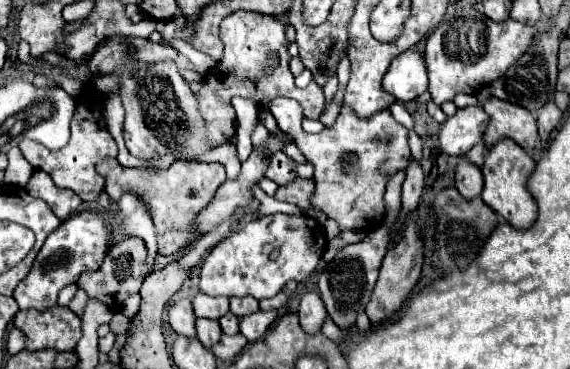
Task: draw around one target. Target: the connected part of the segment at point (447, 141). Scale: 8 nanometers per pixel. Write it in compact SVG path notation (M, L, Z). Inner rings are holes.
M482 106L460 108L440 126L440 148L450 156L466 154L482 138L486 124L488 114L484 114Z

